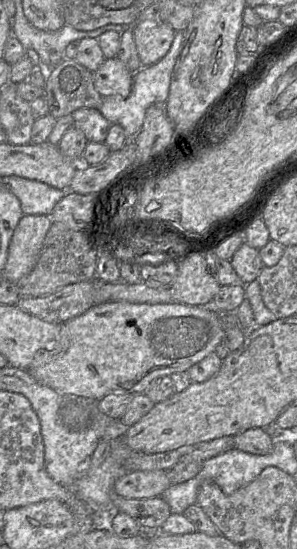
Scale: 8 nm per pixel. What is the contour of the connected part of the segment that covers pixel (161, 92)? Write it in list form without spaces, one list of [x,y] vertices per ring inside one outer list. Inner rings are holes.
[[[177,31],[168,53],[157,63],[142,67],[133,74],[132,89],[127,97],[120,95],[103,97],[99,112],[111,123],[125,130],[128,138],[134,138],[141,130],[146,110],[153,104],[165,104],[169,96],[170,81],[176,60],[182,51],[184,31]]]

